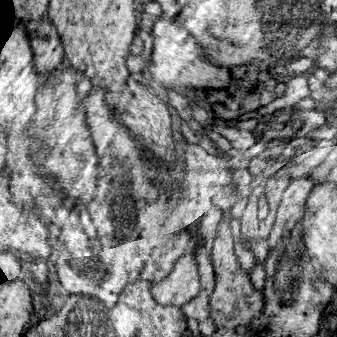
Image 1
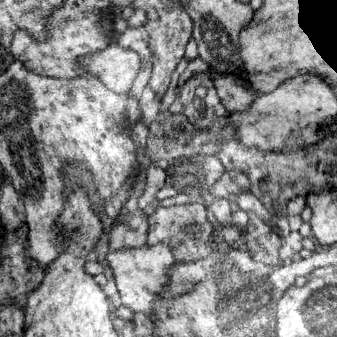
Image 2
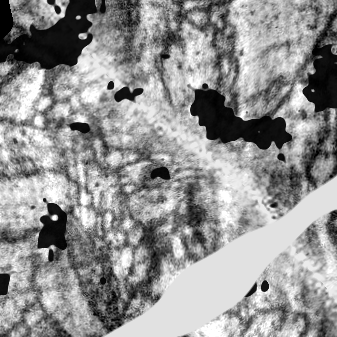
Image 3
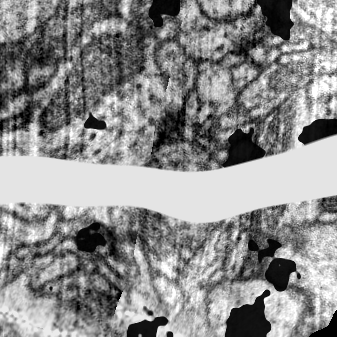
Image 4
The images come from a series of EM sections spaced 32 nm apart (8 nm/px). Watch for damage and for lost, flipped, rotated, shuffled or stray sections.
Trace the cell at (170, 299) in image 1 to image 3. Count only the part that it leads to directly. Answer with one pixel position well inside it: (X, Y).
(221, 331)

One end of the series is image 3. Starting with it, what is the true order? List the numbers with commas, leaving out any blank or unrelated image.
3, 4, 2, 1

